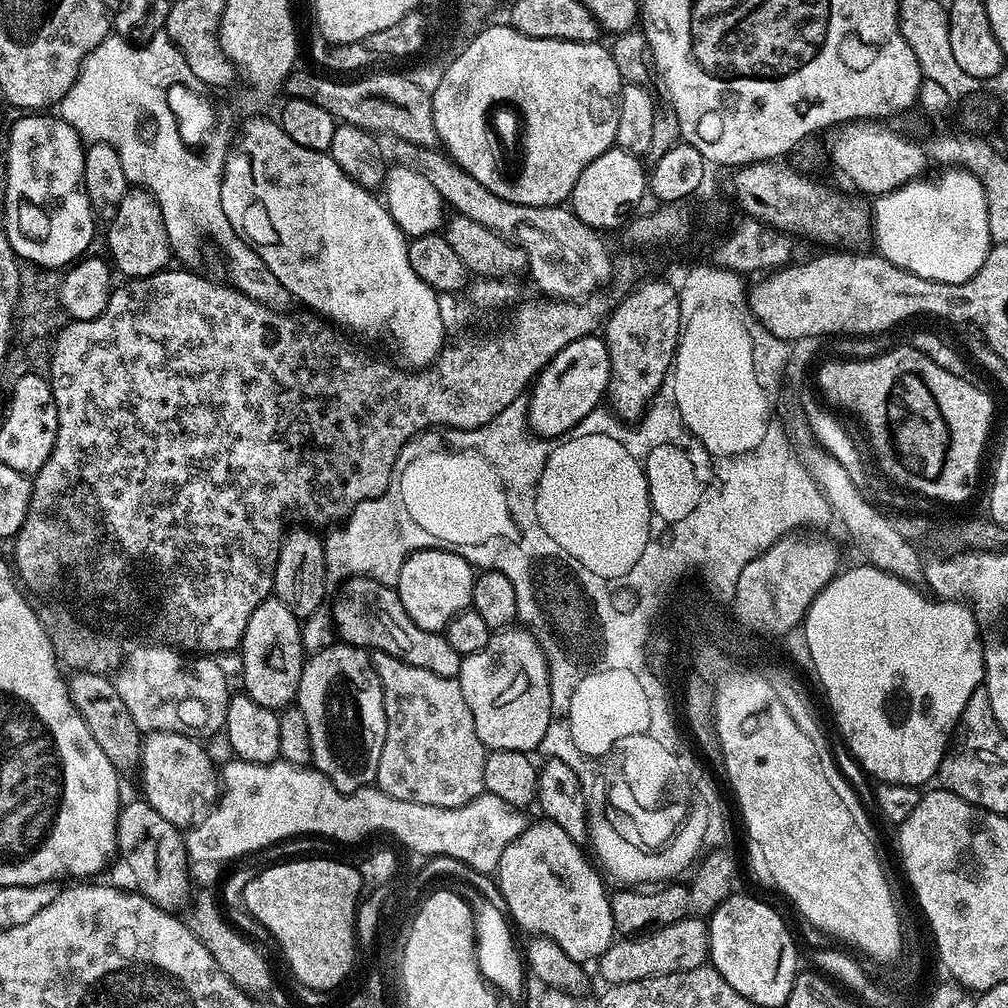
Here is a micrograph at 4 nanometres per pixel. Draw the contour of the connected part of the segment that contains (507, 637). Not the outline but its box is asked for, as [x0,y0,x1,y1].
[458,626,552,754]

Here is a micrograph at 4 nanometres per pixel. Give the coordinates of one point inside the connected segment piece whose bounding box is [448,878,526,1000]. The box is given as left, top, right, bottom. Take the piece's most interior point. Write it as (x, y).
(499, 962)

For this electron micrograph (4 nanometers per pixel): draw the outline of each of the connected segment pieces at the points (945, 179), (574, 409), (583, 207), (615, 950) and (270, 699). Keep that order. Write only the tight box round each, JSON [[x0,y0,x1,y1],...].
[[872,166,994,284],[528,334,612,438],[570,146,646,230],[598,918,709,986],[238,598,306,710]]

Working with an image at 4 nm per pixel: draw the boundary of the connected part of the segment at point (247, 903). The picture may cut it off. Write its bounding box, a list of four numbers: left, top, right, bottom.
[243,860,362,986]

